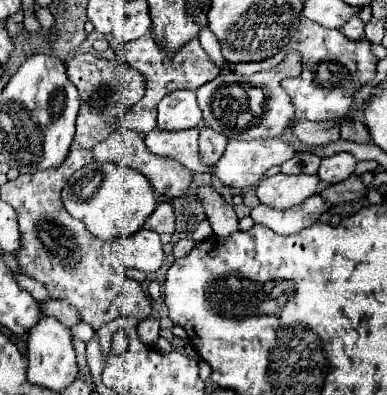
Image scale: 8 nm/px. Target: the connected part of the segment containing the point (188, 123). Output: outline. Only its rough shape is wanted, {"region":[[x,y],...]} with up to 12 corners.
{"region":[[175,90],[159,102],[159,130],[197,128],[195,92]]}

